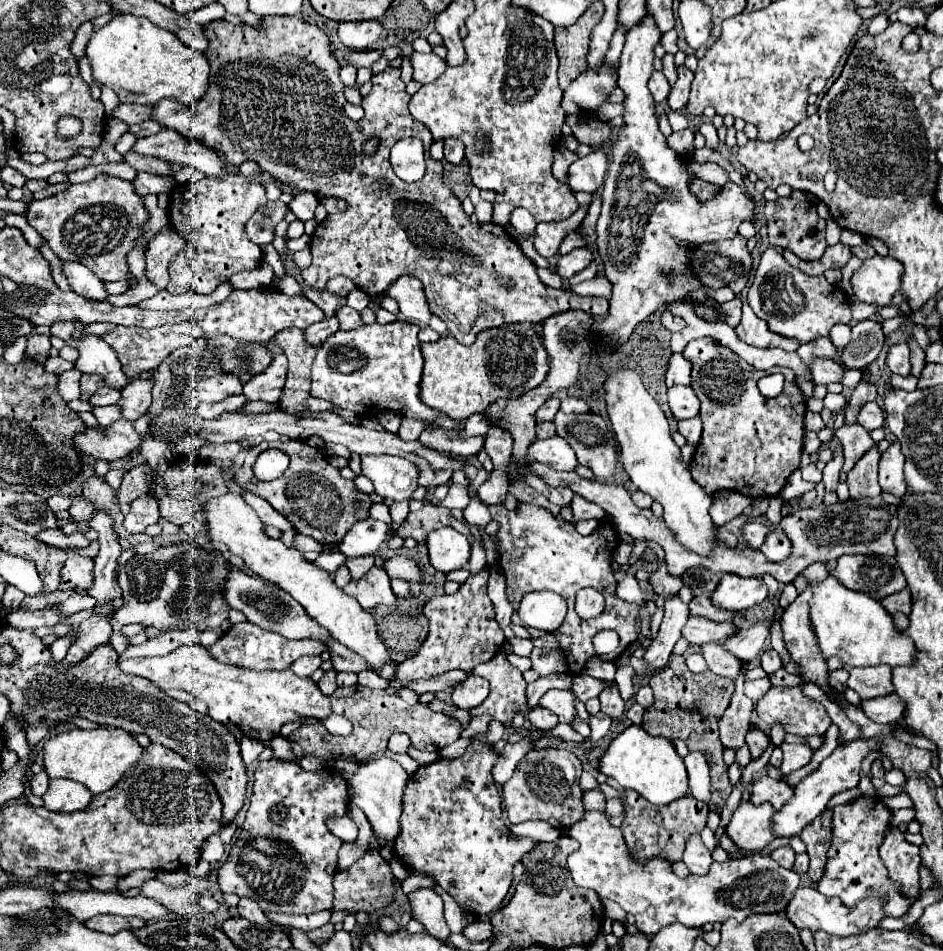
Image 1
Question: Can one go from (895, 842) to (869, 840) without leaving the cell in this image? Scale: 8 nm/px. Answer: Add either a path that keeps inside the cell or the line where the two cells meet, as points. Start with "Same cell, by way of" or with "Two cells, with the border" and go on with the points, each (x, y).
Two cells, with the border (892, 826), (888, 827), (884, 842), (880, 845), (879, 854), (884, 865), (887, 867), (892, 881), (900, 882), (903, 894), (915, 900)

